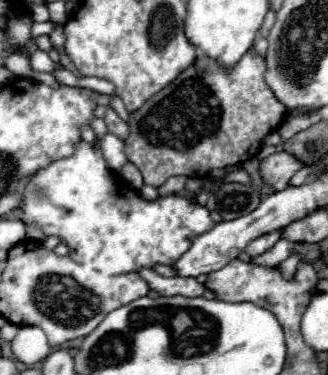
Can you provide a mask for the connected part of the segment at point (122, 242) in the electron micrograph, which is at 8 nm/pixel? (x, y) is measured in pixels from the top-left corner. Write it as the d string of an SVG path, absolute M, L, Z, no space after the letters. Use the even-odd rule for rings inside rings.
M79 140L73 156L53 160L49 166L37 170L23 192L23 204L19 210L25 224L39 226L45 236L61 238L61 242L69 248L71 260L77 260L79 264L91 264L105 274L129 274L139 272L141 268L153 270L157 264L173 266L177 262L177 256L183 256L189 250L189 244L195 236L215 226L209 210L191 198L173 194L159 196L157 200L145 200L139 192L131 190L119 180L113 170L107 168L99 148L99 140L95 144Z

